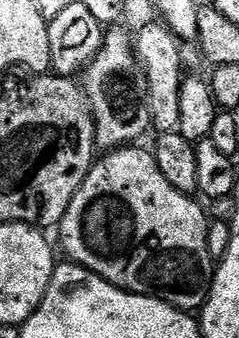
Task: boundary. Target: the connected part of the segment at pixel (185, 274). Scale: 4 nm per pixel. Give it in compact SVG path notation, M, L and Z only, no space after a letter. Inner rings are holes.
M140 147L118 148L109 151L105 160L95 161L58 225L60 240L68 255L65 257L124 292L153 296L185 310L203 309L214 275L214 259L207 249L210 216L204 213L203 203L195 204L189 193L170 186L170 182L166 182L166 174L158 170L155 155Z

